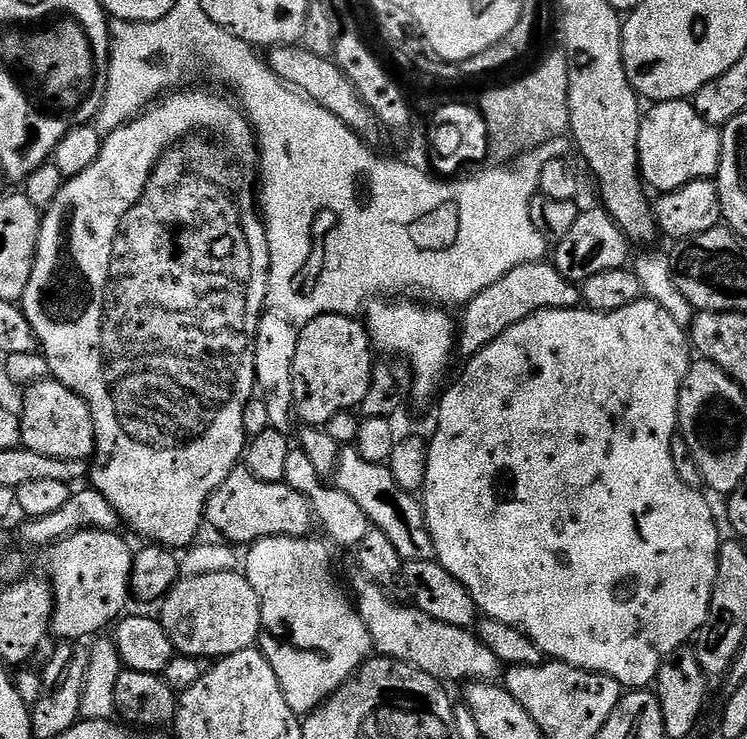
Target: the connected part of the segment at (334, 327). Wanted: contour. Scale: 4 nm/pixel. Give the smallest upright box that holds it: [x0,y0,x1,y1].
[292,316,374,426]

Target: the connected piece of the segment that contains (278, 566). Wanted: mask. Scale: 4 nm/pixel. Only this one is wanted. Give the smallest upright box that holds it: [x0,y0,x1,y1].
[242,534,373,714]

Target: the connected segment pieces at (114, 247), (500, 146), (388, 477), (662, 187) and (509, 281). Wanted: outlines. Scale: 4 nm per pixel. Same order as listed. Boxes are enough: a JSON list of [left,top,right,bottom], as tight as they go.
[[22,90,270,550],[478,50,570,164],[334,447,436,561],[638,100,721,194],[458,260,581,358]]

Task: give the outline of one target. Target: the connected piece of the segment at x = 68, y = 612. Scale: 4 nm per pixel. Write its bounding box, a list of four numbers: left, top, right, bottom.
[46,528,134,641]

